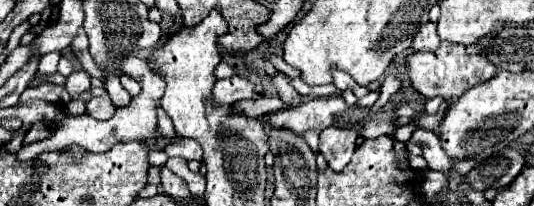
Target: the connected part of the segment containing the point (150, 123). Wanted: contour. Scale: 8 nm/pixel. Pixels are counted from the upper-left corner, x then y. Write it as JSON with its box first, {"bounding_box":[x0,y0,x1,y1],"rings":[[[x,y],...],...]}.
{"bounding_box":[18,57,164,161],"rings":[[[128,57],[126,61],[122,61],[118,65],[120,73],[136,79],[140,85],[142,85],[142,91],[140,95],[132,97],[130,105],[126,107],[118,107],[114,117],[108,119],[108,121],[98,121],[90,115],[80,115],[80,117],[66,117],[64,121],[58,123],[56,131],[44,139],[44,141],[36,141],[32,145],[26,145],[18,151],[18,159],[20,161],[30,161],[34,159],[36,155],[44,153],[44,151],[58,151],[62,147],[68,147],[68,145],[80,145],[80,147],[86,147],[90,149],[90,153],[102,153],[106,149],[110,149],[112,143],[118,143],[118,141],[140,141],[140,143],[148,143],[152,145],[154,141],[154,133],[156,133],[156,105],[164,93],[164,77],[160,77],[160,73],[156,73],[156,69],[150,67],[148,59],[138,59],[138,57]]]}

